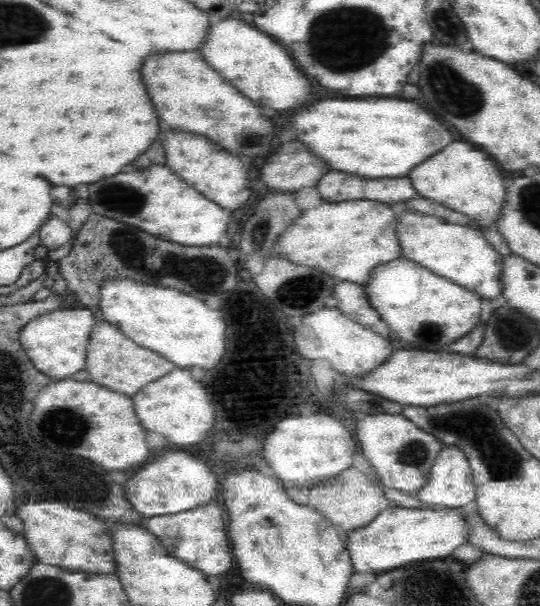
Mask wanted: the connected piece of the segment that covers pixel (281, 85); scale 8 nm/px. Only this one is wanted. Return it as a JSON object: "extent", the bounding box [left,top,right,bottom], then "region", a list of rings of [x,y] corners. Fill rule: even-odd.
{"extent":[197,16,311,109],"region":[[[225,16],[219,21],[207,21],[205,35],[197,47],[205,61],[231,85],[251,101],[267,103],[273,109],[291,109],[309,101],[311,91],[303,75],[297,73],[287,51],[283,51],[271,37],[239,19]]]}

